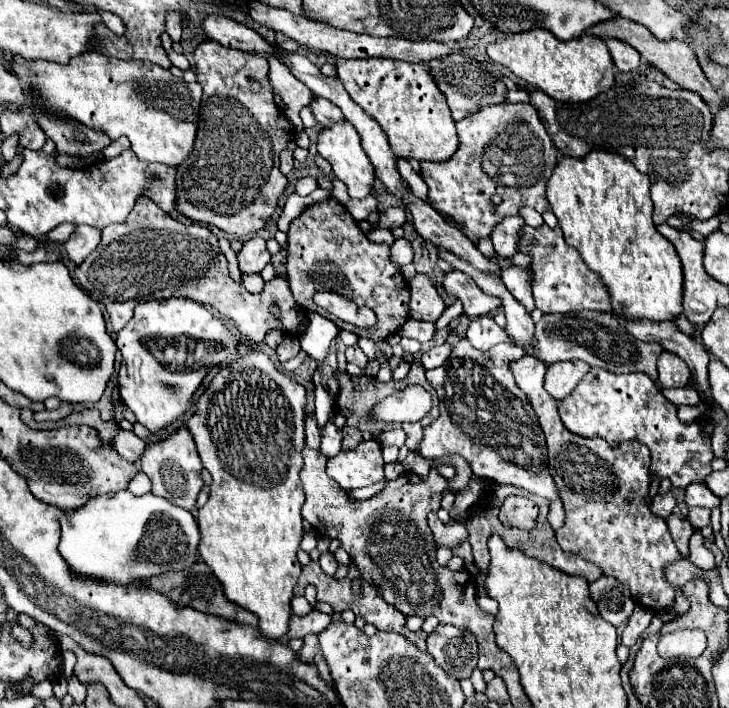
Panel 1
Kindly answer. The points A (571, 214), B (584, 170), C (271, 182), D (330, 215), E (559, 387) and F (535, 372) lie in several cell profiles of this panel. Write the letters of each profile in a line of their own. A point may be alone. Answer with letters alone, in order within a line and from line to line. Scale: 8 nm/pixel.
A B
C
D
E
F

